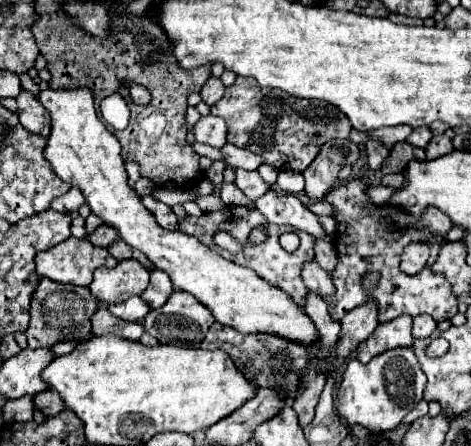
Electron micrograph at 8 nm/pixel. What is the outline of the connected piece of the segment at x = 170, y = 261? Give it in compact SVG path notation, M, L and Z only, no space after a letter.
M44 89L38 95L38 101L52 117L52 133L46 143L44 157L54 167L56 175L78 187L92 213L112 225L130 247L142 251L156 269L168 273L174 289L192 293L214 313L218 323L244 335L268 333L288 341L298 341L306 347L320 341L318 329L306 315L304 307L296 305L286 291L260 279L252 269L226 261L216 251L202 245L196 237L182 231L162 229L156 223L152 213L142 205L140 195L128 187L128 175L120 157L120 143L98 119L90 89Z

